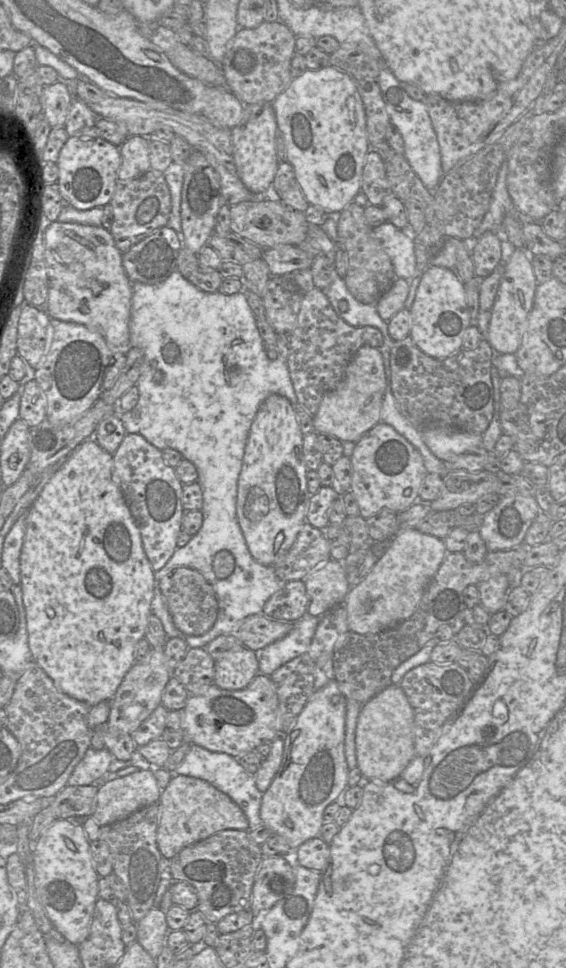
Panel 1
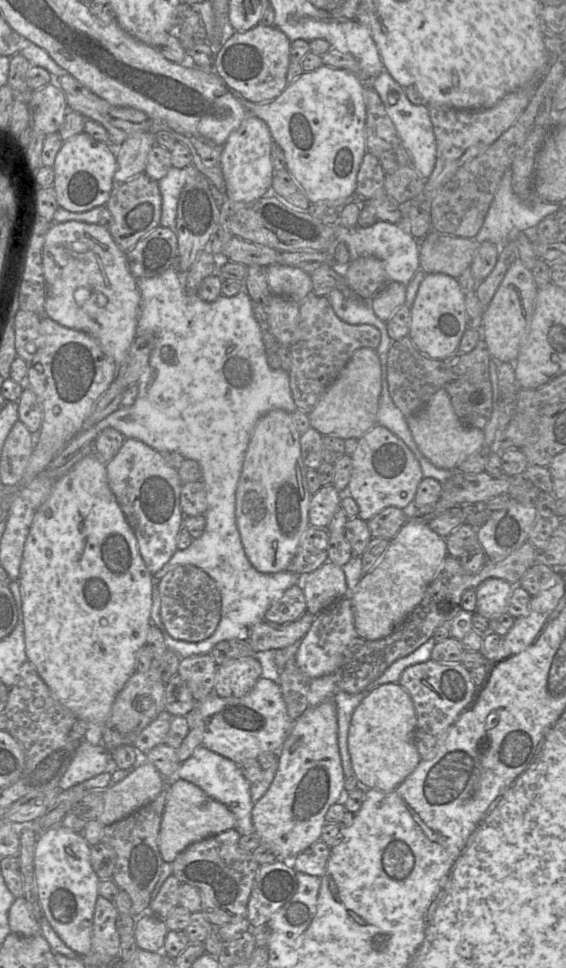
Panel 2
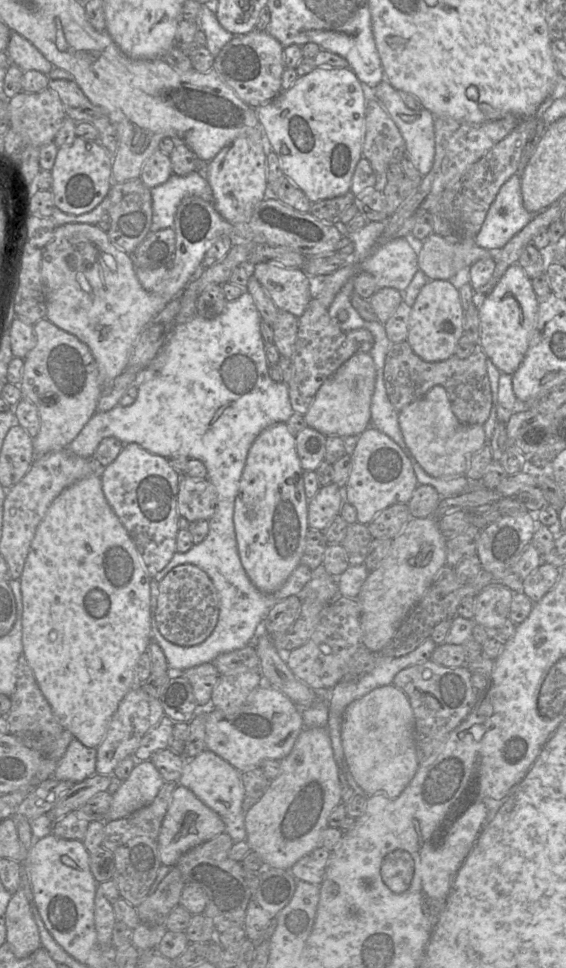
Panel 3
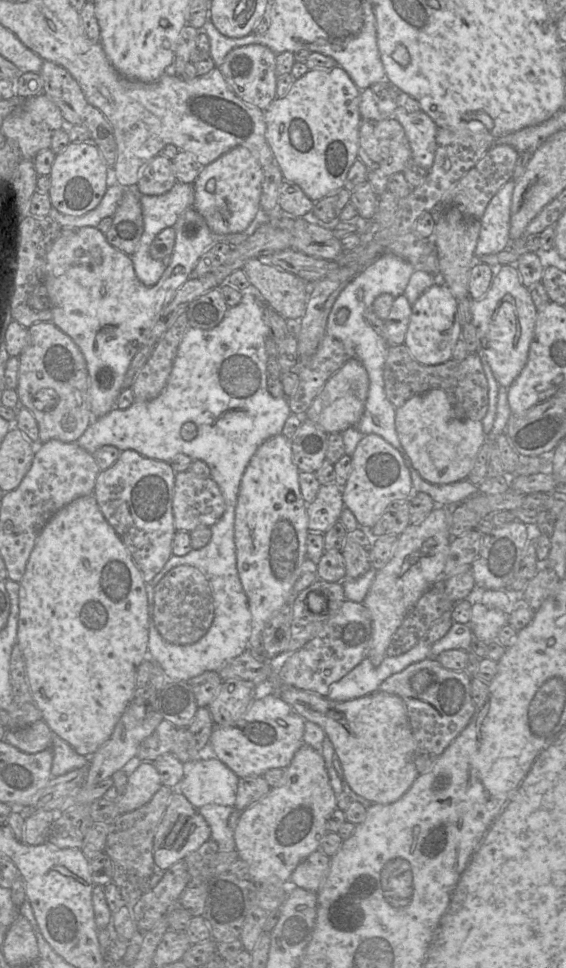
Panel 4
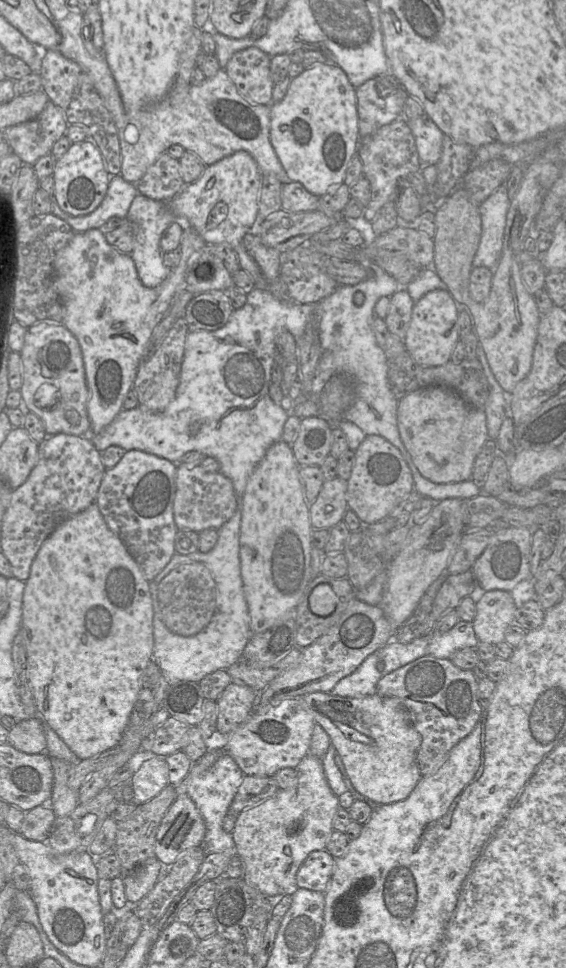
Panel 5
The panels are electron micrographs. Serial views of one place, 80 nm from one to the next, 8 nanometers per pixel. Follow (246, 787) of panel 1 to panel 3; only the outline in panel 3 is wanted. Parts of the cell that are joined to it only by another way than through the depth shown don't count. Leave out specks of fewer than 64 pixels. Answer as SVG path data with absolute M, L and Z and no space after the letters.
M205 749L193 759L186 761L179 784L191 790L221 817L225 824L224 833L230 835L234 843L246 839L245 813L242 808L246 794L241 772L214 752Z

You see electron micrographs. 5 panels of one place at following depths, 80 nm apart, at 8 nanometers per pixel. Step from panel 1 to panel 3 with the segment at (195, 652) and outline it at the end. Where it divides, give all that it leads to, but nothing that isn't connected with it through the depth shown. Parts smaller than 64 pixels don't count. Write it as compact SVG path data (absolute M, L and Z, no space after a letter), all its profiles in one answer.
M213 662L186 669L182 675L190 682L200 711L206 714L212 710L210 706L212 692L220 679Z

